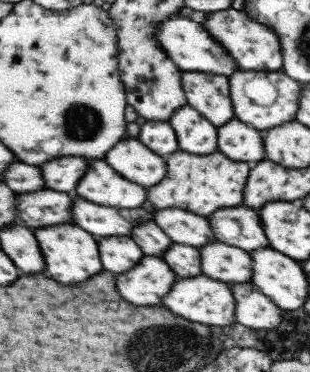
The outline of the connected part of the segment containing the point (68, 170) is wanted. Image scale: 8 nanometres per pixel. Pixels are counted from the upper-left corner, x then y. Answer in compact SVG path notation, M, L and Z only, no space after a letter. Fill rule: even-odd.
M66 156L62 160L52 160L50 164L41 164L48 188L58 192L72 192L82 182L89 170L90 159Z

